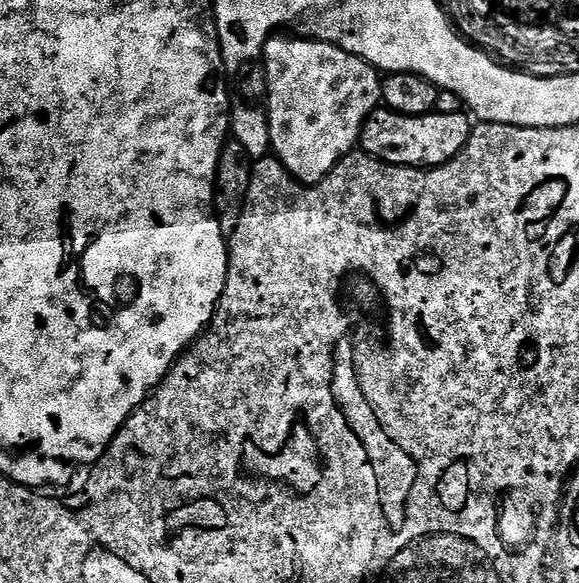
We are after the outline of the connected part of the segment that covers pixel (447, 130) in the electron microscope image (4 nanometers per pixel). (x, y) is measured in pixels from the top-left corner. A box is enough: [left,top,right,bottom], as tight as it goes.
[359,107,471,167]

